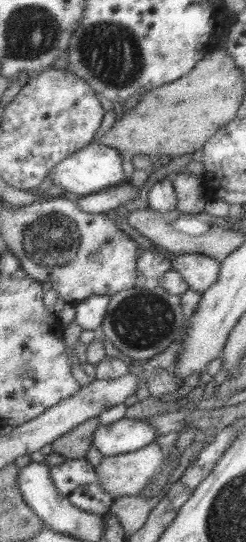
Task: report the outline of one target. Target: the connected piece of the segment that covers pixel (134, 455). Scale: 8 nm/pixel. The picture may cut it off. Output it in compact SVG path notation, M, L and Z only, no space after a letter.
M152 442L124 454L103 456L97 466L93 466L99 487L113 499L119 496L138 495L148 479L161 467L164 454L160 451L156 442Z

